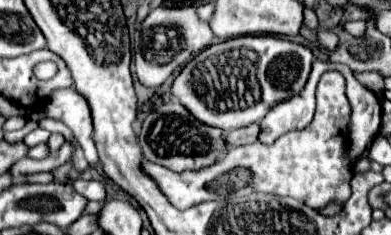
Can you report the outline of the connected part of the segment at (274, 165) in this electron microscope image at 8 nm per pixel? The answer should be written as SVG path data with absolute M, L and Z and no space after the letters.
M331 70L319 80L317 112L307 128L289 132L273 144L255 142L233 146L221 160L205 170L187 170L185 174L177 174L147 160L143 160L141 168L177 208L227 198L229 194L247 196L251 192L267 192L275 196L291 196L309 208L321 210L333 202L343 204L351 196L353 162L349 160L349 118L351 106L345 96L345 78L341 72Z

